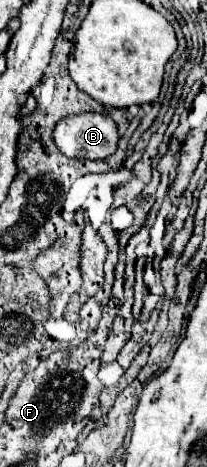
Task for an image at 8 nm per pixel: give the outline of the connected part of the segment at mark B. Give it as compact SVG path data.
M97 112L65 116L53 128L53 142L67 158L103 160L117 150L117 140L117 124Z

